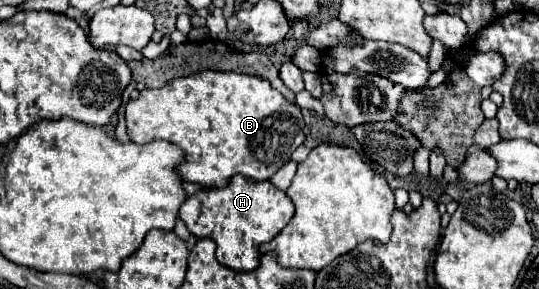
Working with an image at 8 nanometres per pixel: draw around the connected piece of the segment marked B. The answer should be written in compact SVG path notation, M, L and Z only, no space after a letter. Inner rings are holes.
M204 69L204 71L198 71L194 75L174 79L168 85L164 85L162 89L144 89L144 91L140 91L140 97L136 101L130 101L126 105L124 117L126 117L128 137L134 143L146 143L146 141L154 141L154 139L164 139L164 141L176 143L180 149L184 149L186 161L178 169L180 175L186 181L200 183L204 187L226 187L234 175L244 175L246 179L252 179L252 181L266 181L266 179L270 179L276 173L276 169L280 169L290 159L290 155L294 153L294 149L304 143L304 119L302 119L300 107L294 105L294 103L290 103L284 95L280 95L266 79L256 77L256 75L238 75L238 73L232 73L232 71L208 71L208 69Z

